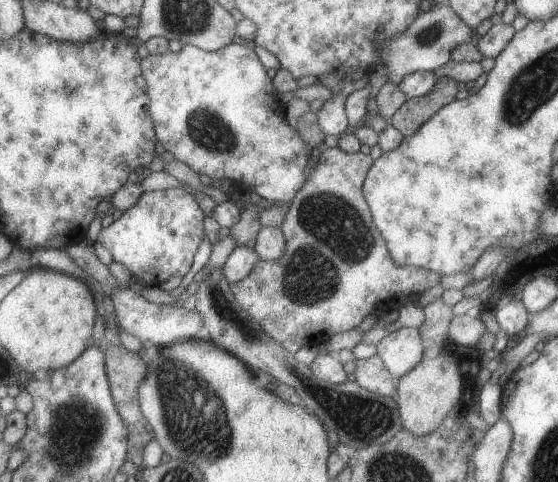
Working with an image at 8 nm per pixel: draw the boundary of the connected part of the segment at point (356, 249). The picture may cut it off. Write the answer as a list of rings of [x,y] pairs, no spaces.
[[[339,146],[324,147],[305,185],[291,200],[285,214],[281,229],[287,249],[282,258],[275,261],[259,260],[250,275],[230,284],[232,294],[245,312],[291,353],[298,352],[303,346],[324,343],[335,334],[358,328],[363,318],[376,310],[382,315],[386,311],[400,309],[409,302],[417,303],[422,293],[438,284],[442,277],[422,267],[398,266],[390,258],[363,191],[367,172],[373,162],[370,154],[361,151],[347,153]]]

